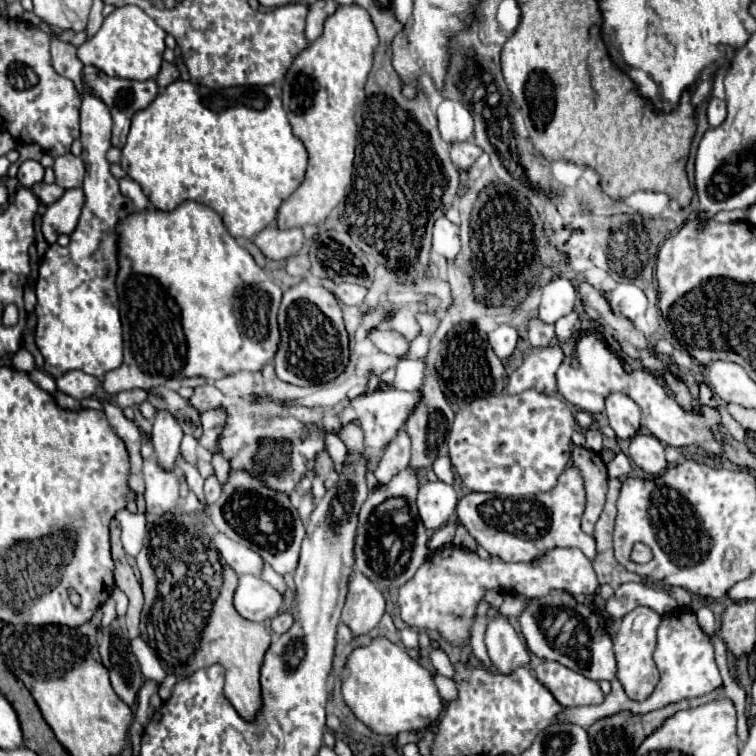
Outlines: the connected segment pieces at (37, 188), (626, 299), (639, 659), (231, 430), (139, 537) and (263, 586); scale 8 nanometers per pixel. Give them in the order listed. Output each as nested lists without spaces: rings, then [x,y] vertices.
[[[35,184],[33,188],[31,188],[33,192],[35,192],[35,196],[43,202],[43,204],[53,204],[55,200],[59,200],[61,196],[63,196],[63,188],[59,188],[57,184]]]
[[[629,282],[617,284],[615,290],[609,292],[609,304],[615,314],[621,314],[629,320],[645,314],[647,310],[647,296],[645,292]]]
[[[645,606],[635,608],[633,612],[629,612],[621,620],[617,636],[613,640],[613,652],[615,652],[615,660],[617,660],[617,678],[623,684],[625,694],[637,702],[647,700],[659,682],[659,672],[657,672],[655,662],[653,662],[659,620],[661,620],[661,616],[657,612],[653,612],[651,608],[645,608]]]
[[[207,382],[203,386],[195,388],[195,394],[191,396],[191,404],[199,410],[211,410],[211,408],[225,408],[227,420],[223,424],[221,436],[217,438],[215,452],[221,454],[231,462],[233,470],[249,472],[251,476],[257,476],[267,488],[273,488],[283,494],[291,494],[297,490],[301,478],[315,476],[315,462],[317,456],[327,448],[325,440],[305,440],[305,424],[301,424],[293,416],[269,416],[261,412],[265,408],[267,396],[227,396],[223,394],[215,384]]]
[[[121,508],[115,516],[119,520],[121,526],[121,542],[125,552],[135,558],[137,552],[143,546],[143,538],[147,536],[147,524],[145,524],[145,516],[143,514],[133,514],[127,508]]]
[[[245,574],[239,578],[235,592],[237,612],[251,622],[267,622],[279,614],[283,596],[265,580]]]

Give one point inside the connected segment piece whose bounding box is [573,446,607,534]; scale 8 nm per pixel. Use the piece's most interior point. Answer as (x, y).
(593, 469)

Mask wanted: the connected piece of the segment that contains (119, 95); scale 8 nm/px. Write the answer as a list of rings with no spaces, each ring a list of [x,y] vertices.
[[[87,64],[87,66],[83,66],[83,82],[85,82],[87,90],[93,96],[101,98],[105,102],[105,106],[111,110],[111,116],[113,116],[113,146],[123,148],[125,140],[127,140],[127,134],[129,134],[133,114],[139,112],[139,110],[145,110],[155,100],[155,96],[159,94],[159,88],[157,88],[155,80],[139,82],[139,80],[111,78],[111,76],[105,76],[105,72],[101,72],[99,68],[93,68],[91,64]]]

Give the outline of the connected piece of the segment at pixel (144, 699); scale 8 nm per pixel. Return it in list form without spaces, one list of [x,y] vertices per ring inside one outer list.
[[[146,680],[138,692],[137,712],[135,712],[135,720],[133,720],[133,726],[131,726],[131,740],[133,740],[135,754],[139,752],[139,740],[141,740],[143,728],[149,724],[155,710],[163,705],[157,691],[159,685],[160,683],[153,680]]]

